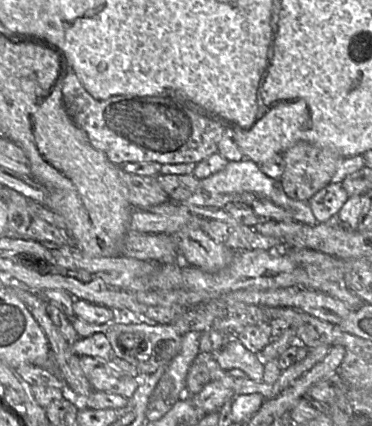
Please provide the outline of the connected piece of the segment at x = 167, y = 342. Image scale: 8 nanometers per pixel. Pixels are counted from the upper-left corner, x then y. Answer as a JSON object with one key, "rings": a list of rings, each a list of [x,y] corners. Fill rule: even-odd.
{"rings":[[[75,315],[70,322],[80,337],[88,337],[97,332],[105,334],[116,355],[135,365],[139,376],[149,375],[155,372],[158,367],[169,364],[180,352],[182,336],[184,335],[179,333],[172,324],[154,323],[145,319],[138,319],[138,322],[128,324],[116,321],[95,324],[85,322]],[[142,341],[145,345],[141,343]],[[138,353],[143,353],[144,356],[149,353],[149,358],[139,360],[135,357]]]}

